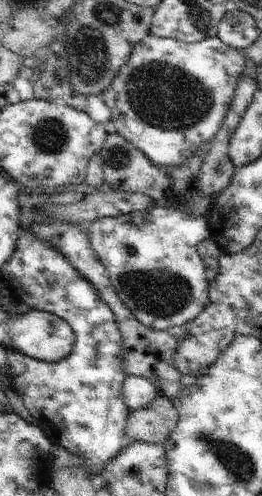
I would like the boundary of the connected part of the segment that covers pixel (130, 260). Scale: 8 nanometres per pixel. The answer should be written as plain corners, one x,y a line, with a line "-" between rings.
154,208
88,223
88,241
108,269
116,295
136,319
156,331
185,326
208,305
209,283
197,245
209,235
206,216
190,217
176,209

